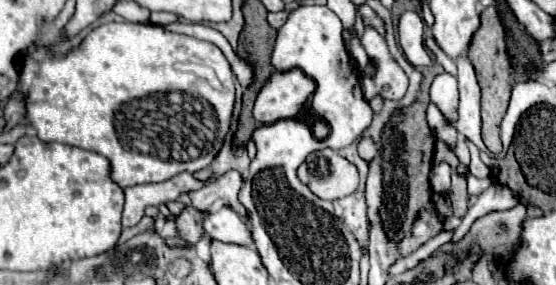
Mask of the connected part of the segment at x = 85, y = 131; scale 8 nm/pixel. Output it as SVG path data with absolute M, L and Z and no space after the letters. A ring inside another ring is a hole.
M131 22L103 24L103 26L95 28L77 50L73 50L61 58L49 58L47 52L43 48L39 48L39 50L35 50L35 54L25 58L25 62L21 66L19 84L21 84L23 92L27 92L27 118L29 118L31 126L37 130L37 136L43 142L63 142L63 144L77 146L77 148L83 148L89 152L97 152L97 154L109 158L109 162L113 166L111 178L121 188L135 186L135 184L147 184L147 182L163 182L163 180L173 178L179 172L195 174L195 172L207 168L219 154L219 150L225 142L225 136L229 134L233 106L235 106L235 76L229 70L229 62L223 56L223 52L211 42L183 36L183 34L165 30L163 26L157 26L157 24L131 24Z

